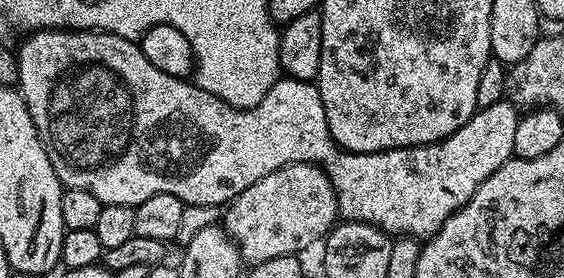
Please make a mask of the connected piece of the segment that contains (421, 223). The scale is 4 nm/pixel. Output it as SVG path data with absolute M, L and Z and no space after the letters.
M44 28L34 30L25 37L26 40L19 48L16 48L18 58L18 82L17 89L21 92L24 102L28 106L28 114L32 114L32 122L38 131L40 142L48 154L48 162L52 162L52 170L56 170L56 178L62 183L63 188L75 188L76 190L88 190L88 194L96 194L100 202L105 204L137 206L140 202L152 198L152 194L176 194L182 203L189 206L219 206L229 205L252 182L260 182L264 174L272 174L272 170L283 168L289 164L316 164L323 168L326 176L332 182L334 193L338 199L338 214L343 221L355 220L361 224L375 224L389 232L391 237L401 238L405 235L415 238L430 238L435 232L444 226L444 222L460 206L476 194L480 182L488 178L500 166L504 166L506 160L514 156L514 143L516 142L516 126L520 119L520 112L509 99L504 98L496 102L494 106L479 108L473 118L464 122L460 130L436 144L425 144L415 148L393 148L383 152L348 152L345 148L339 148L335 144L332 134L328 130L328 118L324 114L324 102L320 102L317 83L309 80L291 80L279 78L274 81L272 90L260 98L260 102L251 108L233 108L225 104L220 98L208 94L208 90L195 86L189 79L164 74L164 70L156 70L148 58L144 58L141 47L135 41L128 38L120 38L116 34L105 30L67 30L65 28Z

